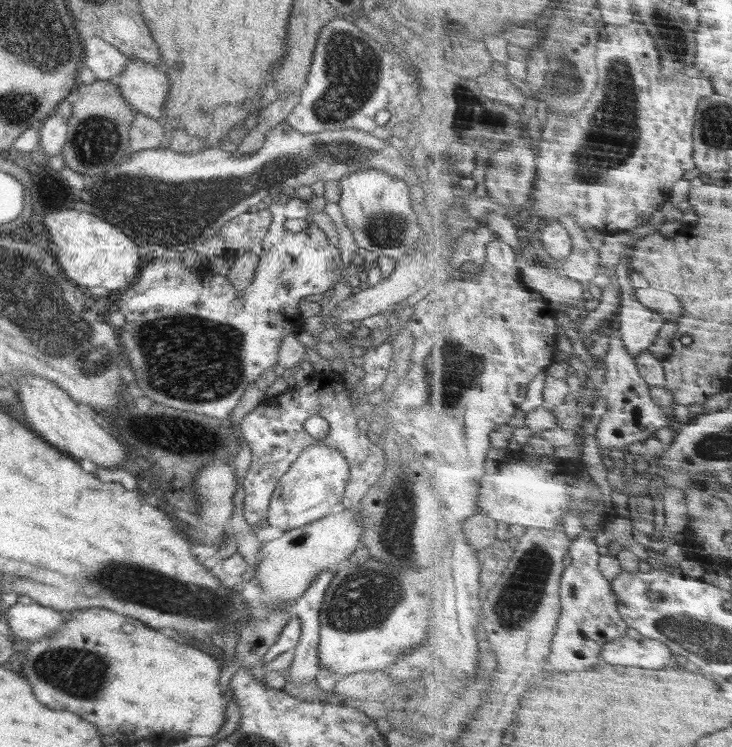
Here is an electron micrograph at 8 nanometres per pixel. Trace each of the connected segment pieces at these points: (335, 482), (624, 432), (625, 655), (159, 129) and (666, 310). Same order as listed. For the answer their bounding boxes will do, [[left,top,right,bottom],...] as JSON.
[[269,447,350,530],[596,327,675,464],[600,635,677,669],[130,112,168,152],[635,287,684,321]]

